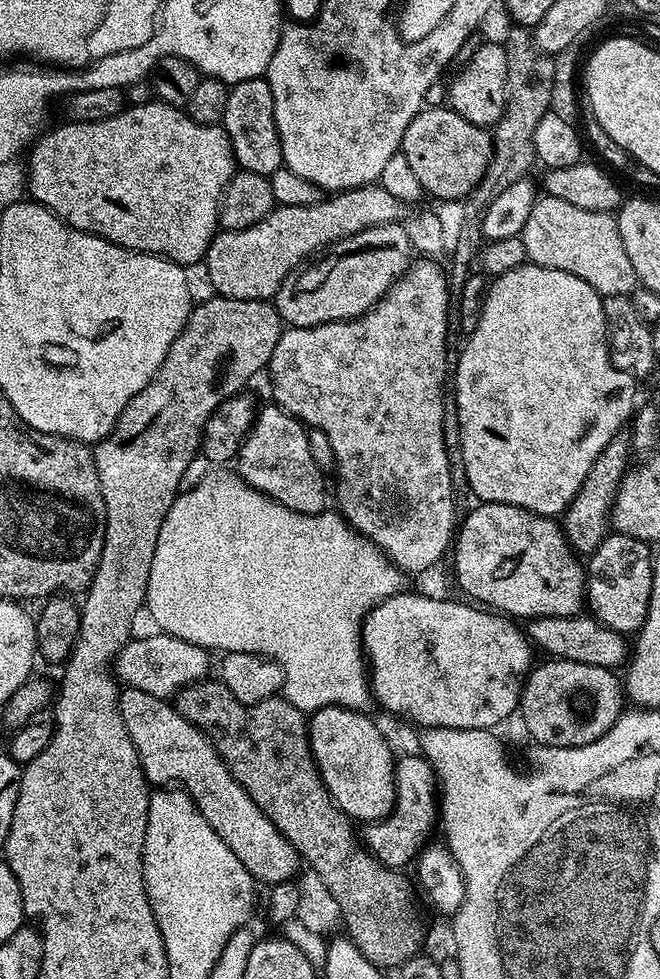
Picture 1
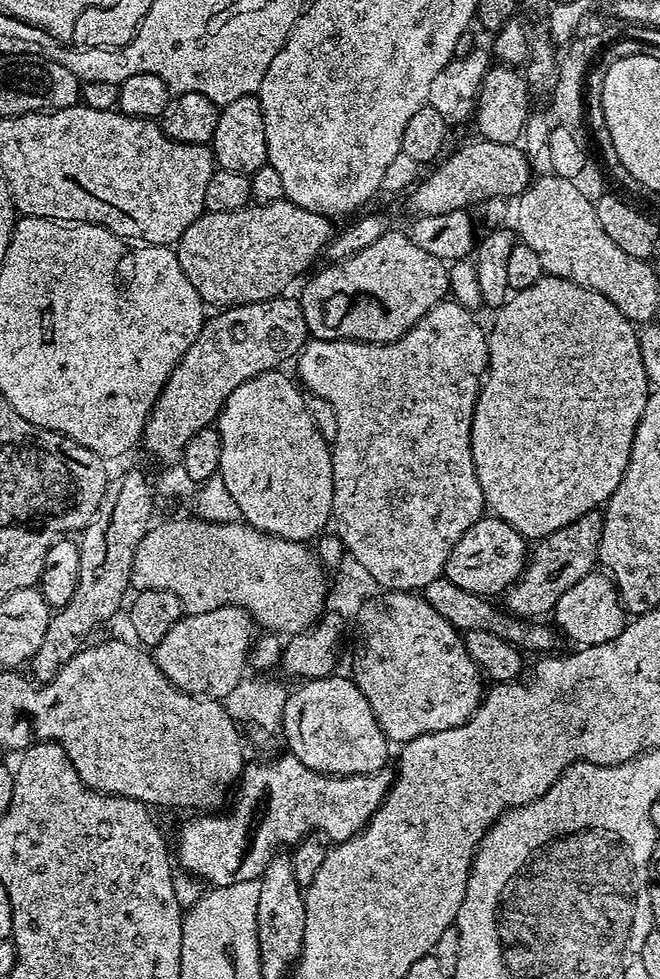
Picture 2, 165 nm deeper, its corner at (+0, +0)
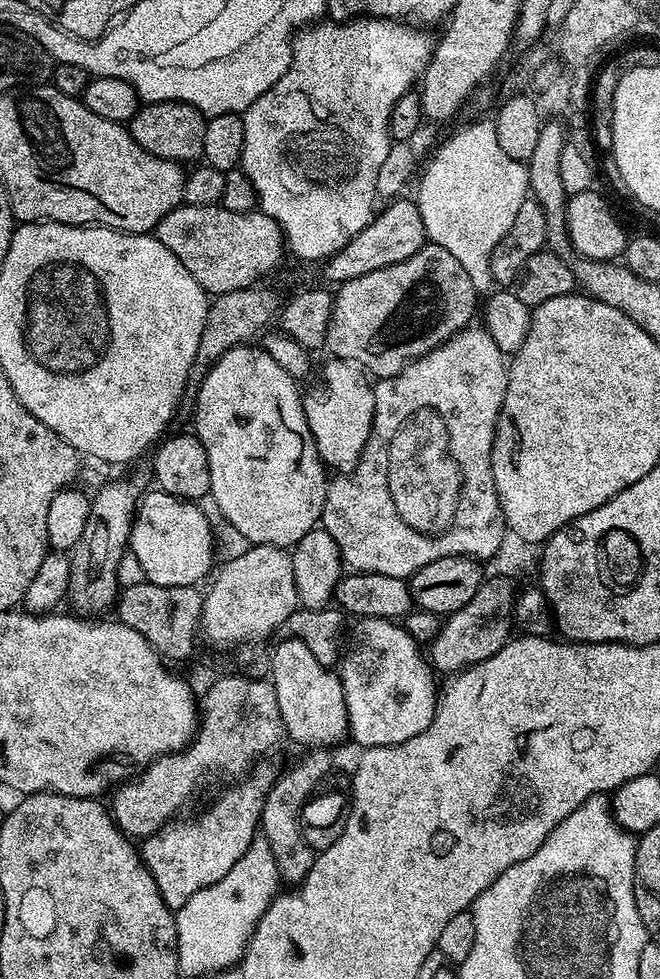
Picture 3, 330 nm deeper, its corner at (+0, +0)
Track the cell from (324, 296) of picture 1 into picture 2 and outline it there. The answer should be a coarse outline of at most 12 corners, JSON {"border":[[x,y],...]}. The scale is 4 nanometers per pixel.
{"border":[[382,234],[309,275],[309,337],[394,342],[449,295],[449,265]]}

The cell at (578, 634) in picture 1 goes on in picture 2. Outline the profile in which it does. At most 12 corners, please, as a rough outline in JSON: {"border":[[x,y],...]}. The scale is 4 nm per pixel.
{"border":[[443,575],[422,595],[461,633],[548,654],[557,633]]}

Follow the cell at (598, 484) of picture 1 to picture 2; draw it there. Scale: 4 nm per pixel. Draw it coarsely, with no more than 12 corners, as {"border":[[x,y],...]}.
{"border":[[599,511],[541,536],[503,593],[522,620],[547,617],[597,567]]}

